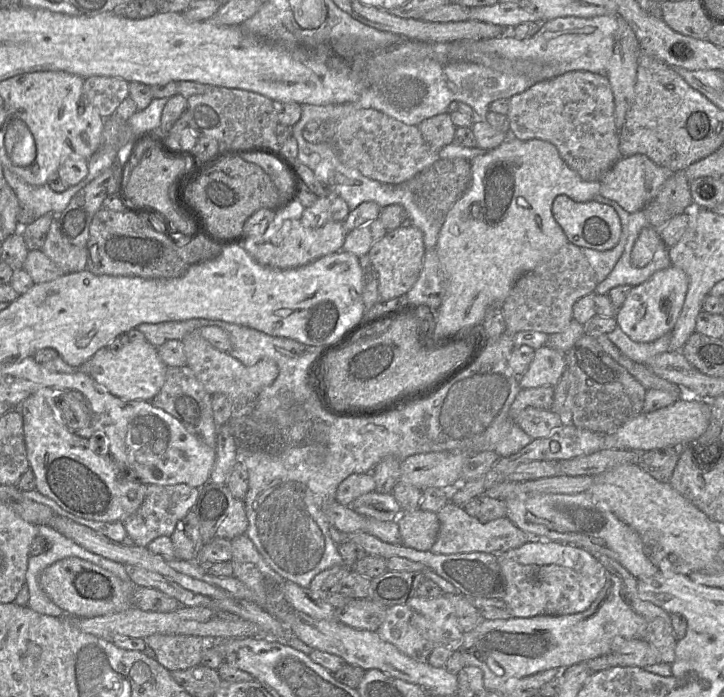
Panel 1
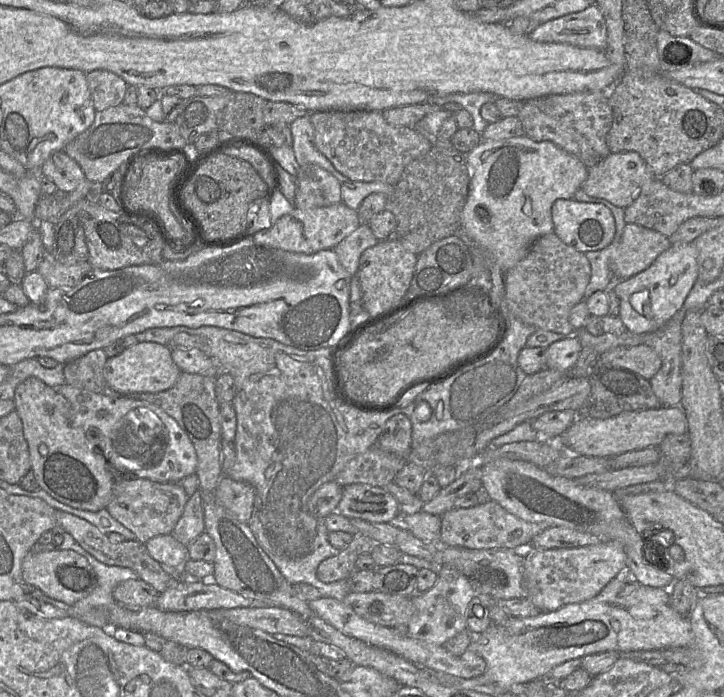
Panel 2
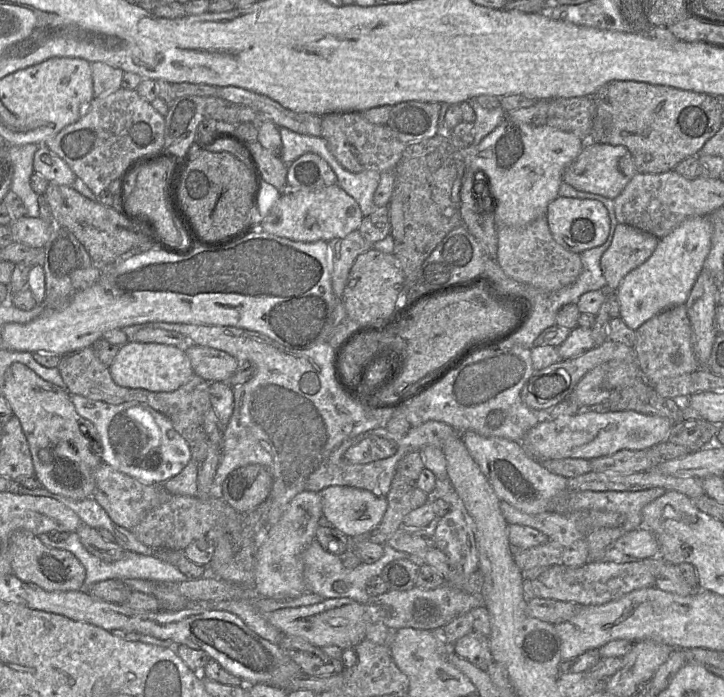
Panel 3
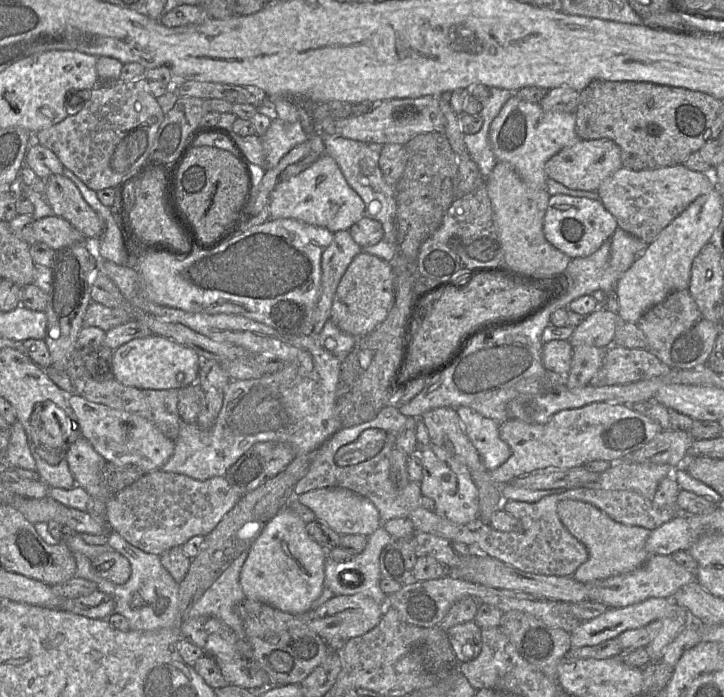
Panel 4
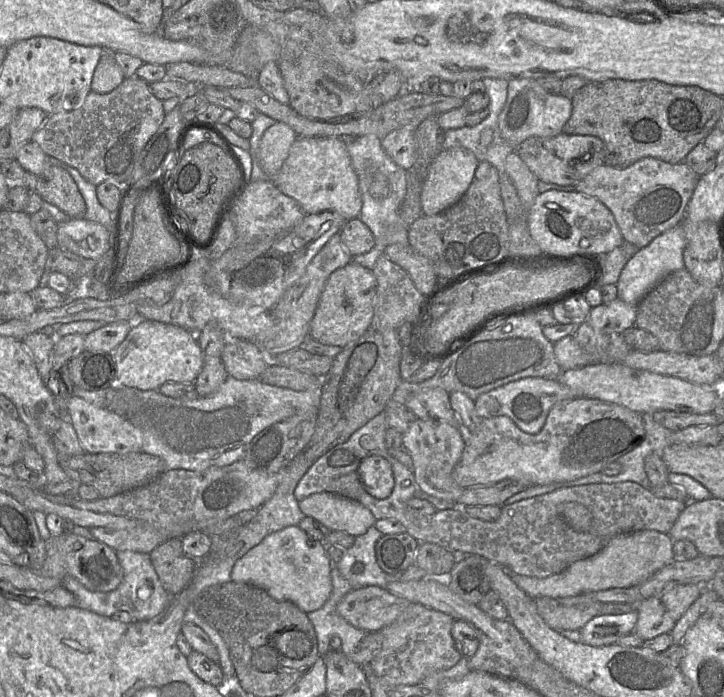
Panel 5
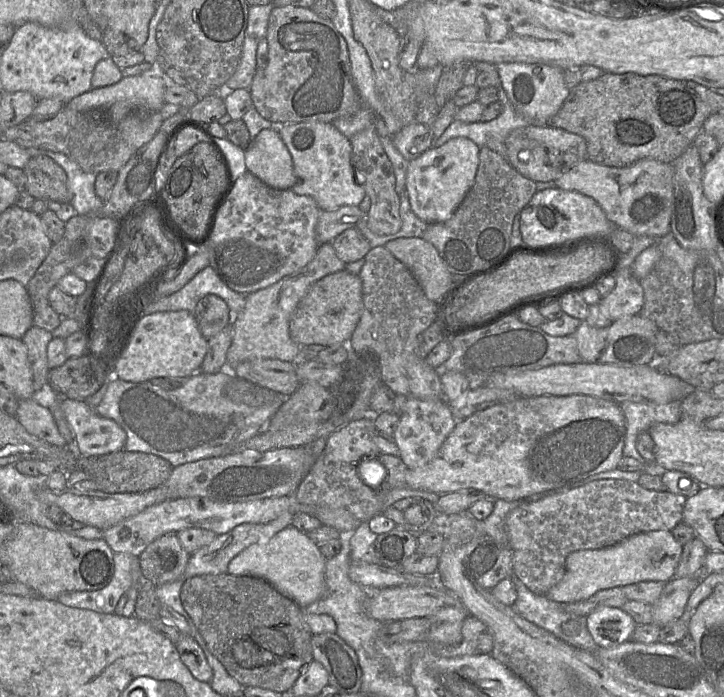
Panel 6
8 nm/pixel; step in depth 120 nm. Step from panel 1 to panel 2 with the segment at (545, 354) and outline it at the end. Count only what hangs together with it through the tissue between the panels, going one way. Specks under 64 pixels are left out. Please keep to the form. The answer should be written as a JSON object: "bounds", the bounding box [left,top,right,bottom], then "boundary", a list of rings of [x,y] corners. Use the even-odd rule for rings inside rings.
{"bounds":[546,334,582,373],"boundary":[[[575,334],[564,336],[546,348],[546,368],[568,373],[581,350],[582,345]]]}

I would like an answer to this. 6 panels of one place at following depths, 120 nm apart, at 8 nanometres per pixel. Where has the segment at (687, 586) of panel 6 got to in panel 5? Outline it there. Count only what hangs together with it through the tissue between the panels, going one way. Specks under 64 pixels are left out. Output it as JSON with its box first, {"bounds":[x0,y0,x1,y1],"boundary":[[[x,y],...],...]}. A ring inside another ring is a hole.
{"bounds":[633,597,676,641],"boundary":[[[659,597],[643,599],[637,604],[638,620],[633,631],[644,641],[669,633],[676,621]]]}

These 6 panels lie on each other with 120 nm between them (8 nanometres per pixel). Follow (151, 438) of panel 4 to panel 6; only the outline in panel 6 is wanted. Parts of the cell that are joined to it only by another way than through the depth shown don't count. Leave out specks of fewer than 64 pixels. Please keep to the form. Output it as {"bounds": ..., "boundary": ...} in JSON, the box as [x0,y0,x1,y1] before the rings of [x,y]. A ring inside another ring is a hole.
{"bounds":[62,399,127,457],"boundary":[[[62,399],[62,411],[75,435],[76,452],[97,457],[124,449],[127,435],[115,421],[101,417],[85,401]]]}

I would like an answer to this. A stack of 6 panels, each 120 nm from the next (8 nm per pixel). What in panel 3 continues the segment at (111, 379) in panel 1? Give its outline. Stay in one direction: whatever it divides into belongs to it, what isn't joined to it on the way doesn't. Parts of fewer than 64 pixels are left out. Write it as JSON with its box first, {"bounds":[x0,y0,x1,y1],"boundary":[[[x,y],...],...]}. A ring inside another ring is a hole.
{"bounds":[108,342,194,392],"boundary":[[[127,342],[120,346],[108,368],[117,385],[151,392],[172,392],[194,375],[190,360],[183,349],[158,343]]]}

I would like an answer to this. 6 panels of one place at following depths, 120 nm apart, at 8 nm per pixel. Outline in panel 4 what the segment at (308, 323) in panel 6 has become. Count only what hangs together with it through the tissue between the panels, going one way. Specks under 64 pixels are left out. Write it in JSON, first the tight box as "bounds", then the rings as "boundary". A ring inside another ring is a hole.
{"bounds":[330,252,395,338],"boundary":[[[361,252],[343,274],[332,301],[330,320],[343,332],[362,338],[373,332],[387,317],[395,297],[391,263]]]}

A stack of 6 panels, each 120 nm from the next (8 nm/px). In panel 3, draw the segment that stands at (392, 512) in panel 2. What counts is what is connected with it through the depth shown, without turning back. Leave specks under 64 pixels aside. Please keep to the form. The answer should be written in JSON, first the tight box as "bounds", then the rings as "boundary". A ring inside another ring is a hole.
{"bounds":[319,486,387,537],"boundary":[[[330,486],[319,492],[322,515],[347,537],[370,531],[383,518],[387,498],[350,486]]]}

